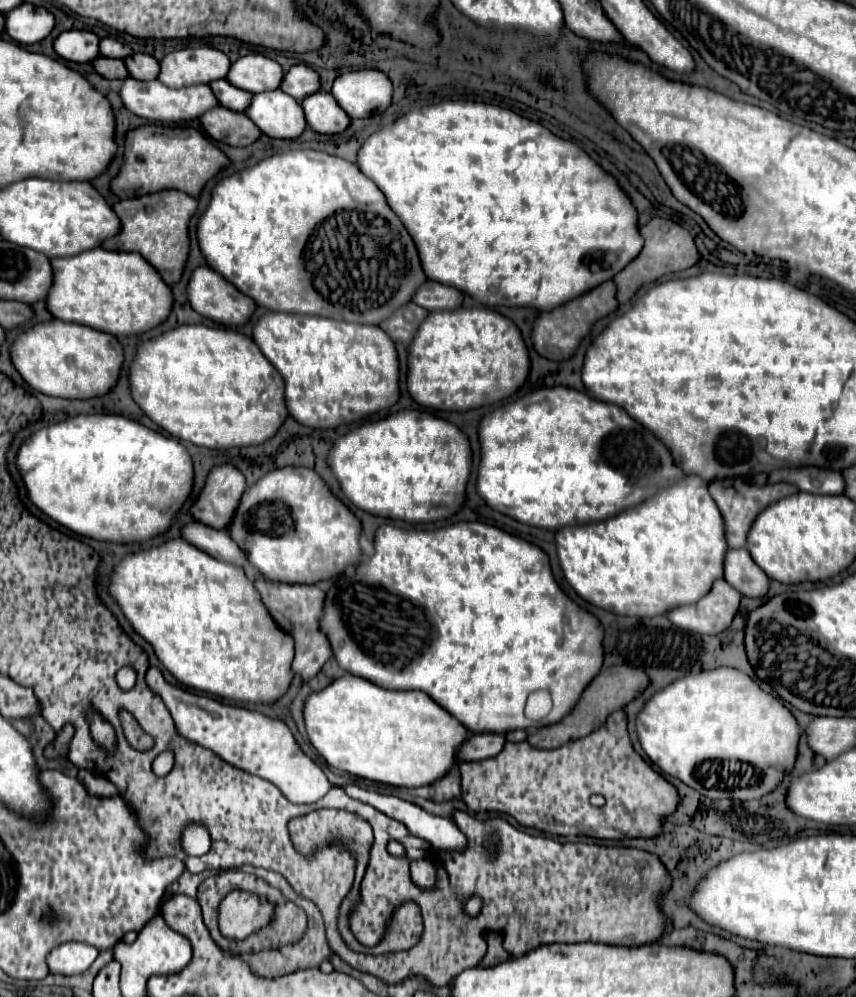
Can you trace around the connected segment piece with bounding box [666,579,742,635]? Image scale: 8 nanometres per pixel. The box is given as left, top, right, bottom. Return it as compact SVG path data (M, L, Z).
M716 579L712 589L700 601L674 607L666 613L666 617L680 629L702 635L718 635L730 627L740 605L740 597L742 595L732 585L724 579Z

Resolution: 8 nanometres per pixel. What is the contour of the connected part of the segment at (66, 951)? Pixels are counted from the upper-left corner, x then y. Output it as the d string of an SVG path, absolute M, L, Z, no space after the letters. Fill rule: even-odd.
M70 941L50 951L48 967L50 973L58 973L58 975L68 975L68 977L80 975L94 963L96 955L98 951L92 945Z

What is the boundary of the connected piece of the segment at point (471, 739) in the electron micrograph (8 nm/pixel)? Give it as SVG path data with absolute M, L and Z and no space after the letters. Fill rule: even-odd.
M470 733L468 739L456 749L458 761L480 761L494 757L502 751L506 739L500 733Z

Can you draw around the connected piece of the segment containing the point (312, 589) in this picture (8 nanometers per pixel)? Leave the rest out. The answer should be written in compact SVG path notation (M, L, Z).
M262 577L254 579L254 587L260 593L262 603L268 609L274 623L284 633L294 637L296 655L294 655L294 661L292 661L292 673L300 675L304 683L310 681L322 669L322 665L332 657L328 639L322 635L322 631L318 631L318 619L322 615L322 595L324 595L324 591L318 585L300 585L300 583L290 585L290 583L268 581L268 579L262 579Z

